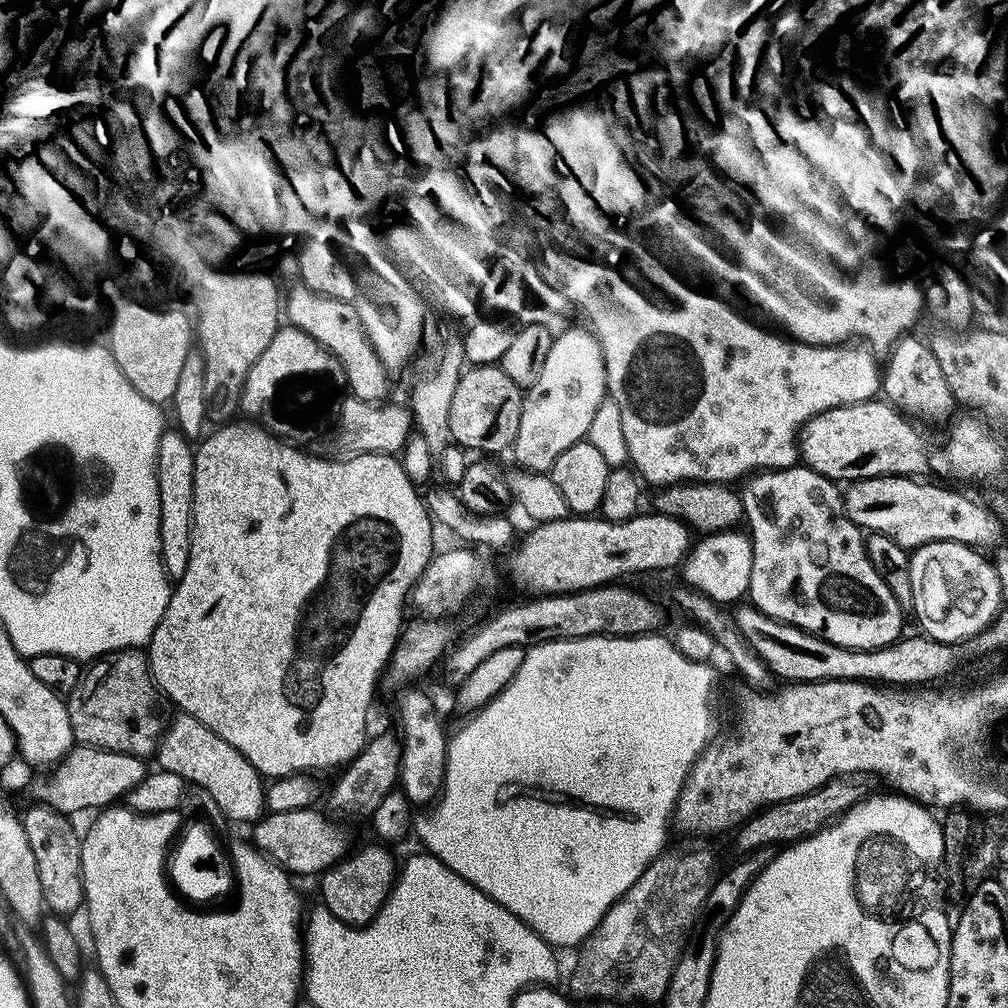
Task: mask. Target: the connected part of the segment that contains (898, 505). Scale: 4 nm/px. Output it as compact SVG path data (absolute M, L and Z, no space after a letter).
M875 476L851 481L842 495L846 514L861 530L889 536L904 549L921 548L923 544L947 540L969 544L977 550L995 549L1001 543L999 516L995 511L988 509L987 512L970 497L951 492L948 488L951 487L907 476Z

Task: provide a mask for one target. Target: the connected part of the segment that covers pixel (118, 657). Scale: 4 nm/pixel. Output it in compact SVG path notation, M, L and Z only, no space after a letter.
M139 648L107 652L87 665L80 687L66 697L70 726L77 745L148 758L160 745L166 715L160 705L161 693L148 667L147 655Z

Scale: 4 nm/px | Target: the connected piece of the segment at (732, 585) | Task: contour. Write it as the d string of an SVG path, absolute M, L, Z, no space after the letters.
M747 531L709 532L701 535L688 549L682 565L683 583L716 604L731 606L735 600L748 596L750 570L753 566L752 537Z

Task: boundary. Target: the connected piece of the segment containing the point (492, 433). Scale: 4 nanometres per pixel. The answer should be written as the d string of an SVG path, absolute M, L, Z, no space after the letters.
M474 364L460 373L458 390L450 401L450 434L465 450L477 448L477 453L504 452L513 447L518 434L524 392L510 379L499 364Z

